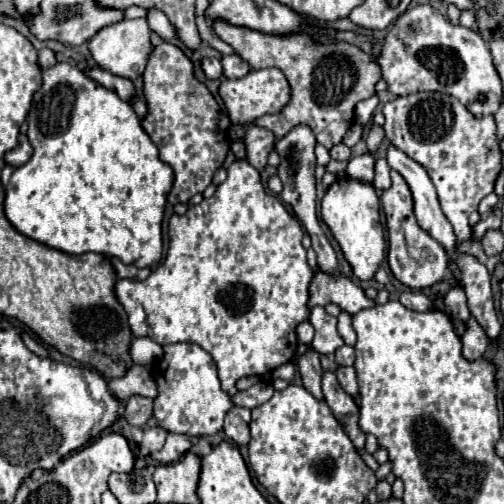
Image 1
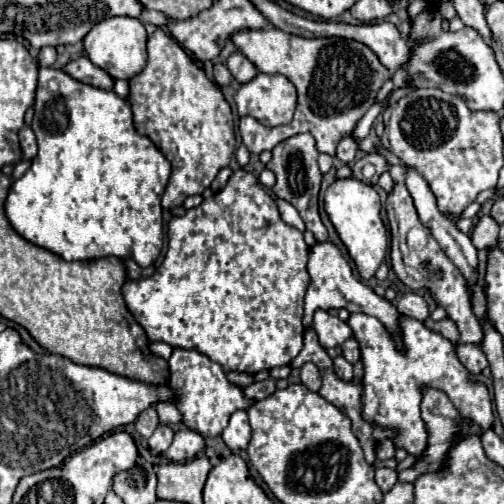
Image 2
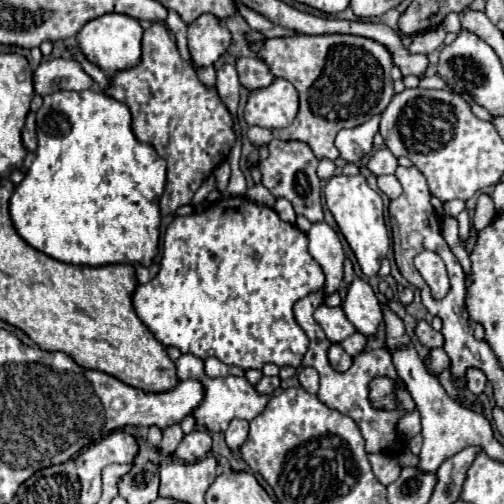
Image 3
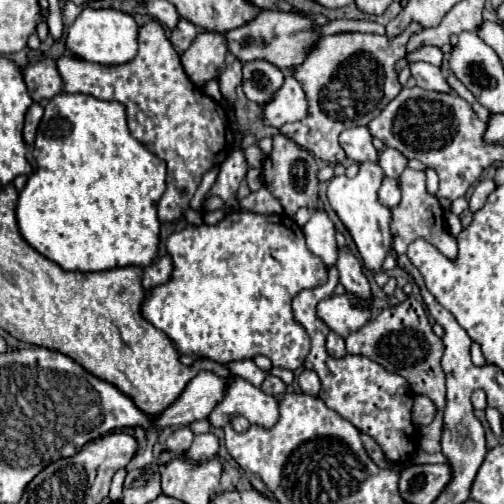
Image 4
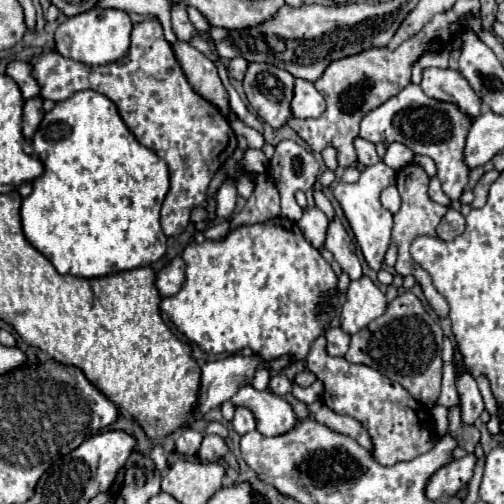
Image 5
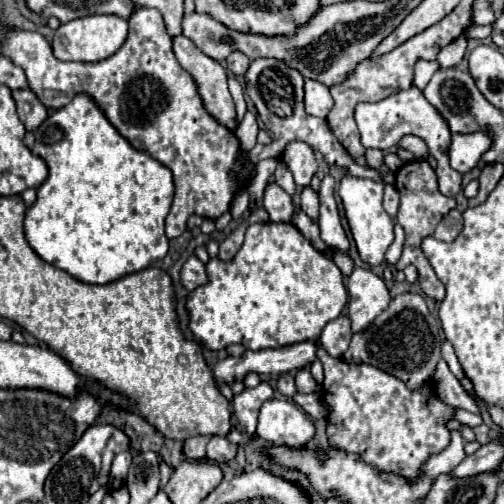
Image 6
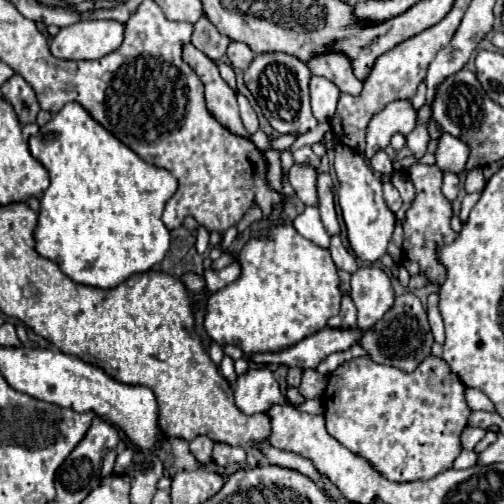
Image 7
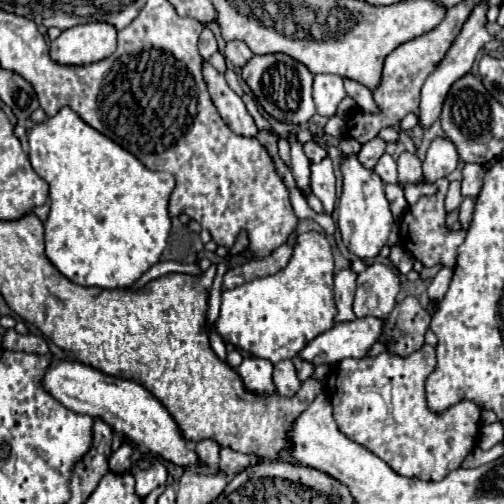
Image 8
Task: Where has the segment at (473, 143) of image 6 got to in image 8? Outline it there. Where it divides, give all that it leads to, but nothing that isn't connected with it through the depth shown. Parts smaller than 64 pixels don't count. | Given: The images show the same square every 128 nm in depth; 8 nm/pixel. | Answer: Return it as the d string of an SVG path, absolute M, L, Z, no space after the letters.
M436 138L424 160L424 178L428 182L436 182L442 176L448 176L460 162L456 146L448 138Z

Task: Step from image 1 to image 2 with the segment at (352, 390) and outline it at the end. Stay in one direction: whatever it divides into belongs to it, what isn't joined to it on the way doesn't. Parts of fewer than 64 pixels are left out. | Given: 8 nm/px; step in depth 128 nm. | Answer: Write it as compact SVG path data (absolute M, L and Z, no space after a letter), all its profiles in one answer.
M338 356L338 358L334 360L334 370L336 370L336 374L338 374L342 380L346 380L346 382L352 380L352 364L346 362L342 356Z

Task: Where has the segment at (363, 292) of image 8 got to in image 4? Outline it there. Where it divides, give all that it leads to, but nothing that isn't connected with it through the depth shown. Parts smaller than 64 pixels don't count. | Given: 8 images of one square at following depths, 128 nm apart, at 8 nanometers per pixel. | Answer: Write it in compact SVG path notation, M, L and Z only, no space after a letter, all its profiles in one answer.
M348 294L330 296L330 298L322 300L316 306L316 314L332 332L336 332L342 338L360 330L370 320L370 312L354 308Z

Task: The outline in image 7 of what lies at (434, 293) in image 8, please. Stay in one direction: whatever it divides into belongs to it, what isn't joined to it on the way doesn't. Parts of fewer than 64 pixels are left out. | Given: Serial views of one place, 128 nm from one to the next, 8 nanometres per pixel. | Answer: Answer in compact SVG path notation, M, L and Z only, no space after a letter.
M432 294L428 298L428 320L430 320L434 340L442 346L444 344L444 324L442 324L442 318L438 312L438 294Z

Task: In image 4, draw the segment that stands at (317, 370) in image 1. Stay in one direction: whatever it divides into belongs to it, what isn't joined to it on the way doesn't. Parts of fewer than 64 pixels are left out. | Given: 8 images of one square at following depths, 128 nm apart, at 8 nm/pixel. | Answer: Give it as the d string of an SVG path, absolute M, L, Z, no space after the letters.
M302 370L302 374L298 376L298 384L302 388L304 394L312 394L312 396L318 396L318 390L320 390L320 378L314 370Z

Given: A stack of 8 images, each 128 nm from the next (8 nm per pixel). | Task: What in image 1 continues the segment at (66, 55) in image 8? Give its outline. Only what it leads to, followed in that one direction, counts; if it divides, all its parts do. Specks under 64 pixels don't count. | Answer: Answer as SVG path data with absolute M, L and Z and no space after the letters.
M136 18L136 20L120 20L112 26L102 28L94 38L90 38L88 42L90 46L90 54L92 58L98 62L100 68L122 76L122 78L130 78L136 80L138 76L142 76L146 64L148 64L148 56L152 52L152 44L150 44L150 28L146 18Z

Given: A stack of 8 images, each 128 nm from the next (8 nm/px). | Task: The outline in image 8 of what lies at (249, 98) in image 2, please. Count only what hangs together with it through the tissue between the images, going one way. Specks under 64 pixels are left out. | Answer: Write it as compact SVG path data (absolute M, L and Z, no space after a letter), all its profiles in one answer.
M316 74L314 76L314 104L320 116L334 116L338 104L346 98L344 80L336 74Z

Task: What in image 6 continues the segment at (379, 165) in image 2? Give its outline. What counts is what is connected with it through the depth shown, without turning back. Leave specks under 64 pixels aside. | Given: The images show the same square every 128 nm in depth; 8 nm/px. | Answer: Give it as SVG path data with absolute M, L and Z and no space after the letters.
M404 136L404 138L398 142L398 146L404 148L404 150L408 150L408 152L412 152L418 160L428 156L428 148L426 148L424 140L420 140L418 136Z

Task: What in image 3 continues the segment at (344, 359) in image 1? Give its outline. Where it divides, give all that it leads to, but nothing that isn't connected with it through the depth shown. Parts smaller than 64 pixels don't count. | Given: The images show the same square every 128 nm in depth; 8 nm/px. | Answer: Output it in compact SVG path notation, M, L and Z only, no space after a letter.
M352 334L350 338L346 338L342 344L340 344L350 356L356 356L356 354L360 354L362 350L364 350L364 346L366 346L366 336L362 336L362 334Z

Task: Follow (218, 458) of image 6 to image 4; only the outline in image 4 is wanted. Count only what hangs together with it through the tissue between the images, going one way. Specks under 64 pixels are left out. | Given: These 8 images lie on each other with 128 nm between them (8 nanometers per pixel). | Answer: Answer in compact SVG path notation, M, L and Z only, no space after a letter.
M208 432L208 434L198 434L196 436L196 440L188 448L186 456L194 462L206 462L208 458L216 456L216 452L218 452L218 438Z

